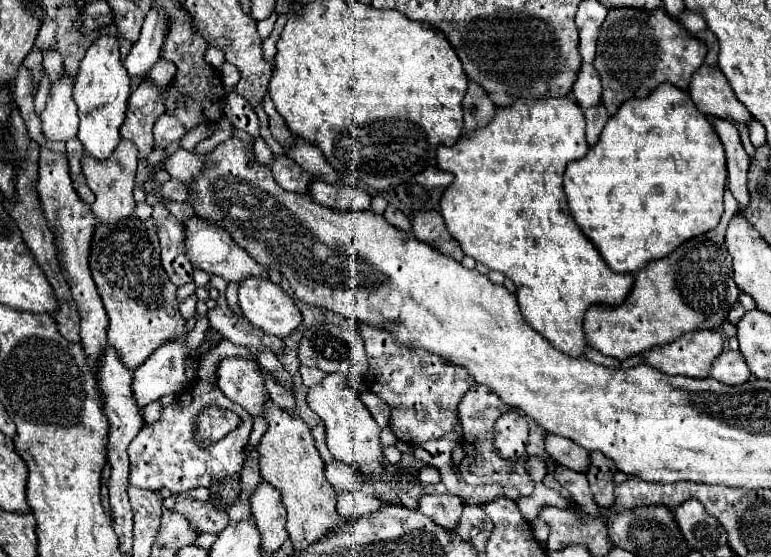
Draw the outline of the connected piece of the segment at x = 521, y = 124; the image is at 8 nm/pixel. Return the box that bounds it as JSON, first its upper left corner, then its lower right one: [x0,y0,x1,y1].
[437,98,633,356]

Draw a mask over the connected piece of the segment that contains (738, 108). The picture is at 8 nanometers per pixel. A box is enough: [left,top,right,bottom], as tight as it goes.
[689,66,751,124]

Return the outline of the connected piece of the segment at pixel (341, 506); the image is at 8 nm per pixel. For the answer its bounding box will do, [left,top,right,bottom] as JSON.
[337,492,381,520]

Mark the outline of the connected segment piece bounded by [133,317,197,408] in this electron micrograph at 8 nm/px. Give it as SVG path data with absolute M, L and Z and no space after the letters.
M195 317L188 319L183 338L171 340L169 344L161 344L161 348L157 348L157 352L153 352L153 356L149 356L149 360L145 360L145 364L141 364L141 368L137 368L133 372L133 394L135 394L139 408L145 408L149 402L159 400L165 394L175 396L187 388L187 384L189 384L189 380L185 378L185 358L189 352L187 336L193 332L196 322Z

